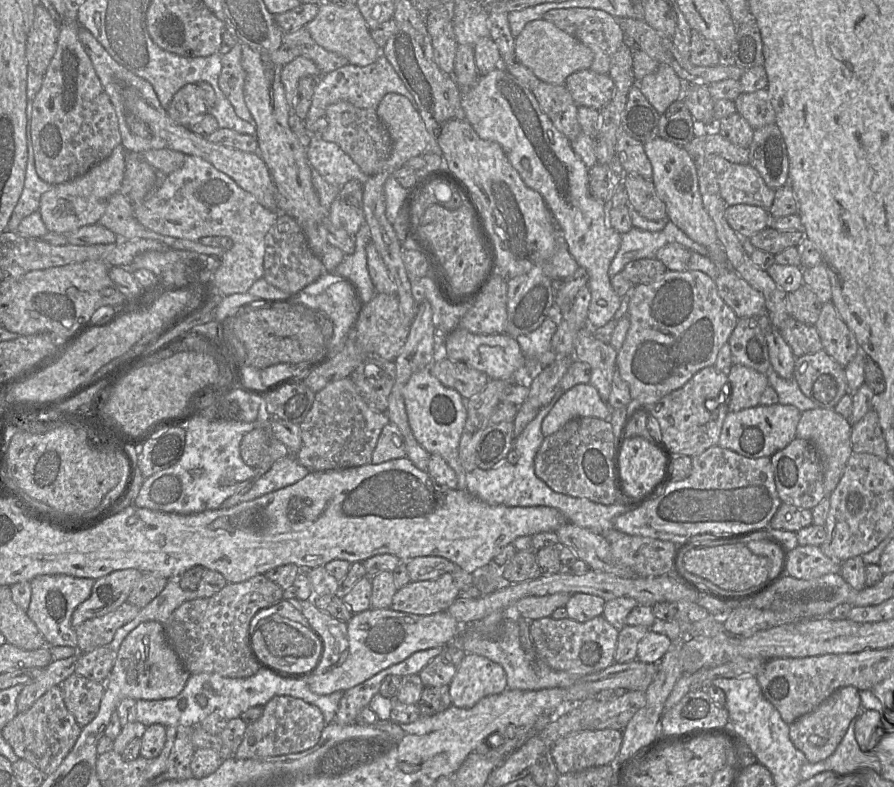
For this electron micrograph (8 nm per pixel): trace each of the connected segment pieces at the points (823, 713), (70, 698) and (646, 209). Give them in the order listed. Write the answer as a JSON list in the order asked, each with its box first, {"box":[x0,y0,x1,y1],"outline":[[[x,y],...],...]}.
[{"box":[789,686,861,763],"outline":[[[854,686],[836,690],[813,711],[801,716],[789,725],[789,736],[794,746],[804,753],[809,763],[828,758],[842,741],[850,722],[858,715],[861,707],[860,691]]]},{"box":[61,674,105,727],"outline":[[[72,674],[61,685],[67,710],[80,727],[89,724],[97,715],[105,693],[105,683]]]},{"box":[623,174,668,220],"outline":[[[625,174],[623,184],[628,204],[647,220],[668,220],[665,203],[658,196],[653,182],[636,174]]]}]

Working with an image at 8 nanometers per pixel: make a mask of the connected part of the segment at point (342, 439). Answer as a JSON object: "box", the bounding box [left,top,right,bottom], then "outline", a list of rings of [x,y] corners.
{"box":[297,377,390,471],"outline":[[[349,377],[327,384],[315,393],[313,404],[299,424],[302,445],[297,461],[309,471],[330,471],[371,463],[383,427],[390,422],[385,412],[371,408]]]}

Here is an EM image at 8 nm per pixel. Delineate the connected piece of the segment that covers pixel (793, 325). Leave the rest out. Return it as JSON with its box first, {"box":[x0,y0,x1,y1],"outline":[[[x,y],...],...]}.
{"box":[779,316,823,358],"outline":[[[789,316],[780,325],[779,330],[796,358],[814,354],[823,349],[820,336],[814,325],[804,324]]]}

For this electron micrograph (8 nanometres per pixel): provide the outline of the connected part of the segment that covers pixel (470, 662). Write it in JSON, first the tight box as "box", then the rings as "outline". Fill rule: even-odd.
{"box":[449,653,507,708],"outline":[[[466,653],[449,684],[451,703],[471,708],[481,699],[507,690],[503,667],[486,657]]]}

